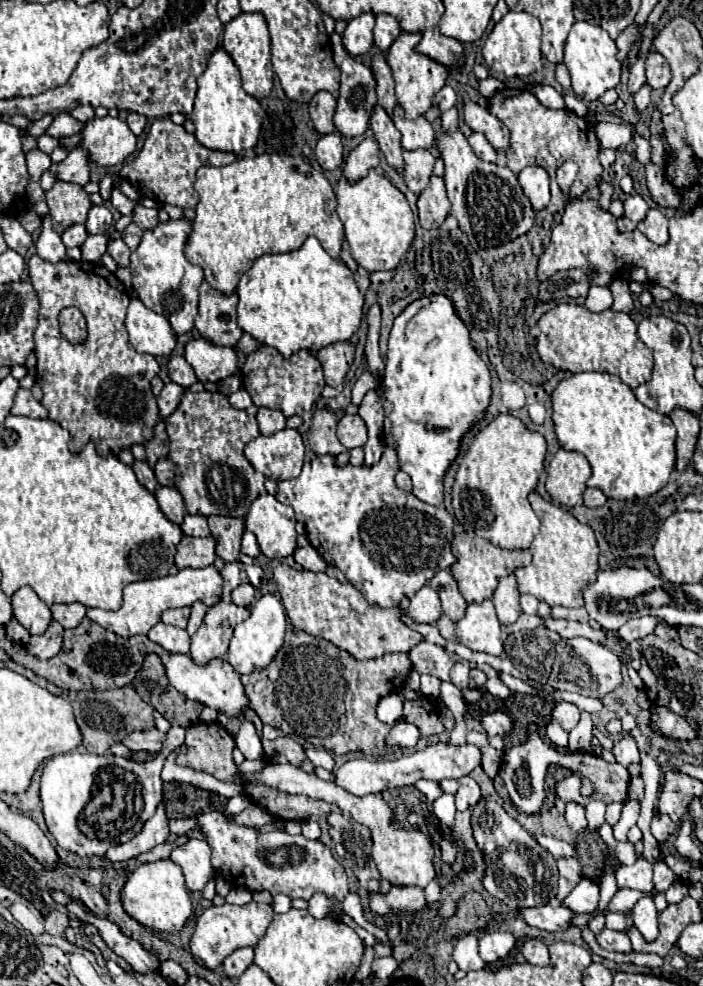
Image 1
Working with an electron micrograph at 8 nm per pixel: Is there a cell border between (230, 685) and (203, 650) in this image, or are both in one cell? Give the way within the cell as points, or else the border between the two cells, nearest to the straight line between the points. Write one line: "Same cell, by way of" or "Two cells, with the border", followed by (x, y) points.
Two cells, with the border (189, 654), (200, 665), (205, 665), (208, 661), (215, 658), (223, 658)

